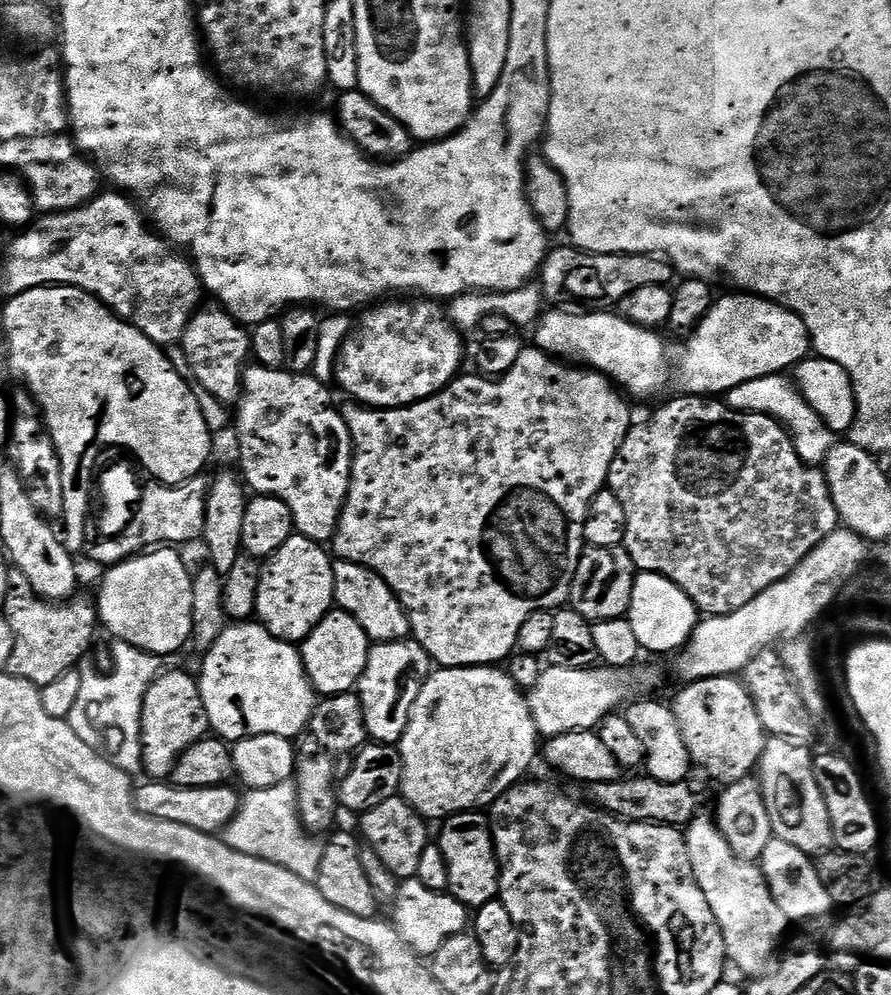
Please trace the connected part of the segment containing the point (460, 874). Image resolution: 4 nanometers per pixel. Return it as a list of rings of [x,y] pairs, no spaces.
[[[473,810],[470,812],[453,812],[443,821],[442,827],[444,829],[440,832],[440,837],[438,837],[438,843],[440,849],[442,850],[442,858],[446,858],[446,870],[448,871],[448,892],[454,897],[458,902],[462,902],[465,908],[469,910],[475,910],[486,906],[486,902],[497,899],[500,894],[500,863],[496,861],[496,847],[492,841],[492,829],[488,827],[488,817],[483,811]]]

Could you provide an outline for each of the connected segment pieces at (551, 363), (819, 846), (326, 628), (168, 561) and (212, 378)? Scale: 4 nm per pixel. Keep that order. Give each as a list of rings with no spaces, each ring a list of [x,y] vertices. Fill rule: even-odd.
[[[525,346],[522,354],[518,354],[518,362],[514,362],[514,366],[510,366],[507,374],[499,377],[499,379],[479,374],[464,375],[457,375],[456,379],[451,384],[446,385],[442,391],[436,392],[425,400],[419,400],[417,404],[410,404],[406,408],[369,408],[356,402],[348,402],[348,405],[343,405],[344,421],[350,430],[350,438],[352,439],[352,473],[350,474],[350,490],[346,494],[346,502],[342,506],[342,514],[336,527],[336,537],[330,542],[330,548],[336,560],[348,560],[350,563],[357,563],[358,566],[368,567],[389,584],[390,590],[397,596],[408,613],[411,639],[419,642],[428,651],[428,656],[431,658],[433,665],[441,668],[478,668],[481,666],[496,666],[507,661],[517,651],[518,630],[522,630],[522,622],[526,622],[526,618],[530,618],[530,614],[559,610],[568,604],[570,586],[574,582],[574,570],[578,570],[580,556],[586,547],[584,543],[584,523],[586,522],[588,507],[592,505],[592,499],[607,485],[610,466],[614,462],[626,434],[634,426],[632,412],[628,409],[627,402],[629,403],[629,401],[622,395],[621,389],[617,388],[604,373],[585,370],[583,367],[561,362],[557,357],[548,356],[541,348],[535,346]]]
[[[777,736],[765,739],[764,749],[760,755],[760,763],[758,765],[758,779],[760,782],[760,793],[766,802],[766,814],[770,814],[770,826],[772,827],[772,834],[775,839],[782,842],[790,842],[790,846],[798,846],[798,850],[802,850],[810,857],[819,858],[825,852],[833,851],[836,839],[834,838],[834,830],[830,826],[830,816],[826,814],[826,798],[822,798],[822,790],[818,790],[818,782],[814,782],[814,766],[812,765],[814,756],[813,753],[808,753],[809,749],[802,744],[795,744],[786,738],[778,738]]]
[[[341,610],[327,612],[322,622],[318,622],[318,626],[314,626],[312,633],[299,645],[306,674],[321,697],[352,692],[359,685],[366,670],[369,647],[366,630],[348,612]]]
[[[161,546],[155,550],[149,550],[139,556],[132,556],[128,560],[123,560],[120,564],[111,565],[107,569],[108,572],[104,576],[104,581],[100,584],[100,593],[94,596],[94,603],[96,605],[96,615],[99,623],[109,632],[113,641],[121,640],[122,642],[129,643],[130,646],[136,647],[140,651],[148,652],[150,655],[157,658],[163,658],[163,656],[172,656],[180,647],[185,643],[186,645],[192,639],[192,615],[194,614],[194,590],[192,589],[192,577],[193,573],[186,570],[186,566],[182,564],[182,558],[179,551],[172,546]]]
[[[204,306],[190,318],[178,346],[186,354],[186,362],[190,366],[190,370],[194,370],[194,381],[202,386],[202,390],[209,391],[210,394],[214,394],[214,398],[218,398],[218,402],[229,406],[235,405],[239,401],[244,383],[244,370],[249,367],[252,356],[252,338],[245,325],[219,306],[213,306],[213,308]]]

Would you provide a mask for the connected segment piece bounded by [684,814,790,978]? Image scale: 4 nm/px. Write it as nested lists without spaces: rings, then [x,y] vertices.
[[[711,815],[695,816],[686,826],[684,841],[690,854],[690,870],[694,870],[702,894],[706,894],[710,910],[714,910],[714,918],[724,939],[725,957],[731,963],[733,960],[737,970],[745,972],[745,977],[755,977],[773,963],[776,947],[790,928],[786,914],[782,914],[778,902],[774,902],[774,894],[770,894],[764,871],[759,863],[738,858],[730,850],[730,844]]]

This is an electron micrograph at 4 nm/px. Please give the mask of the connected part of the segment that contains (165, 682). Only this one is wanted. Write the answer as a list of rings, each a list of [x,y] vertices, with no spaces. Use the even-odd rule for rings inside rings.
[[[161,671],[145,692],[144,705],[141,708],[141,762],[142,772],[149,781],[164,782],[171,777],[178,758],[194,742],[205,739],[209,735],[206,706],[202,706],[202,694],[197,677],[188,672]]]

